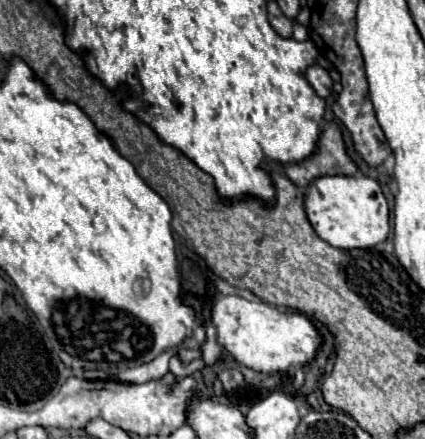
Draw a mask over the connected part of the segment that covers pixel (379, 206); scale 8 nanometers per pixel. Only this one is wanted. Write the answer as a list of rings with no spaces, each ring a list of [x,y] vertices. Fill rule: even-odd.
[[[364,175],[320,177],[308,187],[306,213],[314,231],[338,249],[370,249],[388,239],[390,211],[376,179]]]

